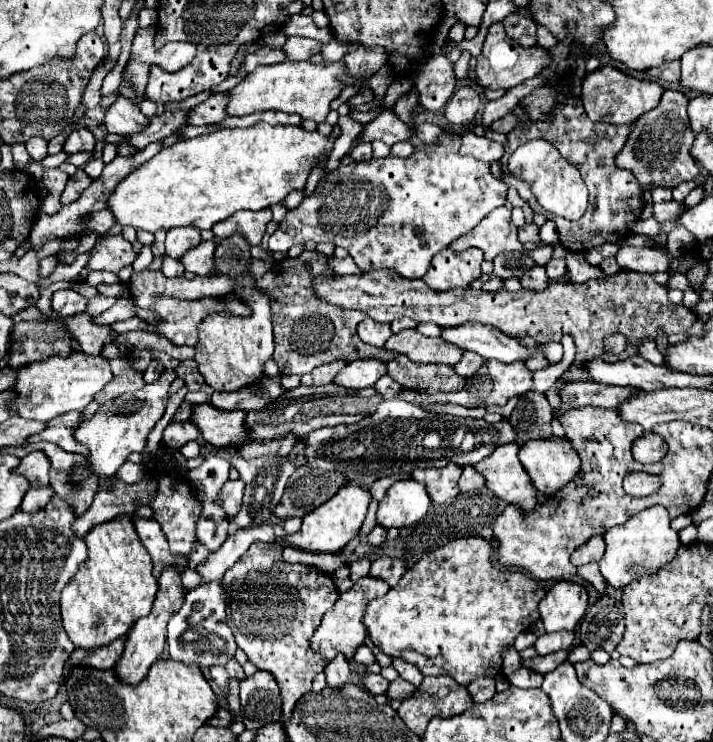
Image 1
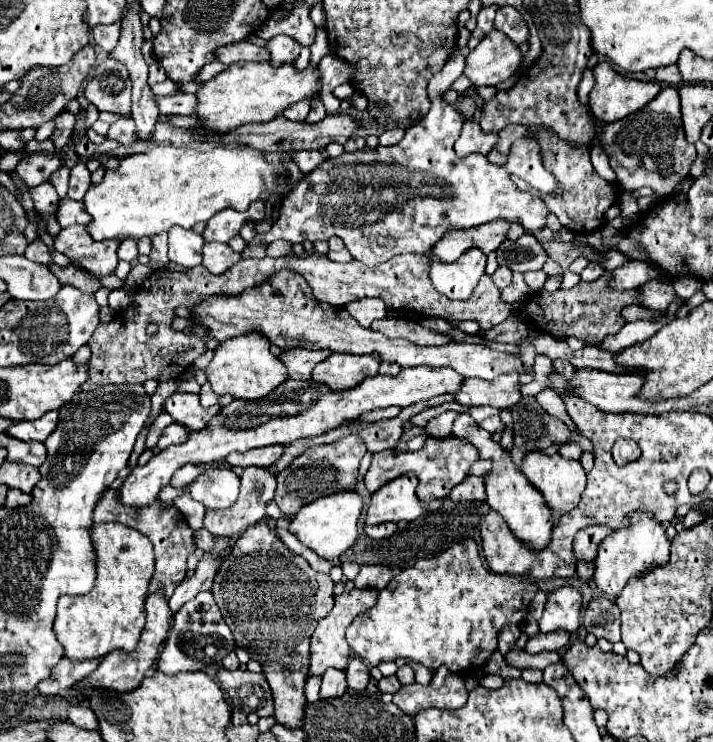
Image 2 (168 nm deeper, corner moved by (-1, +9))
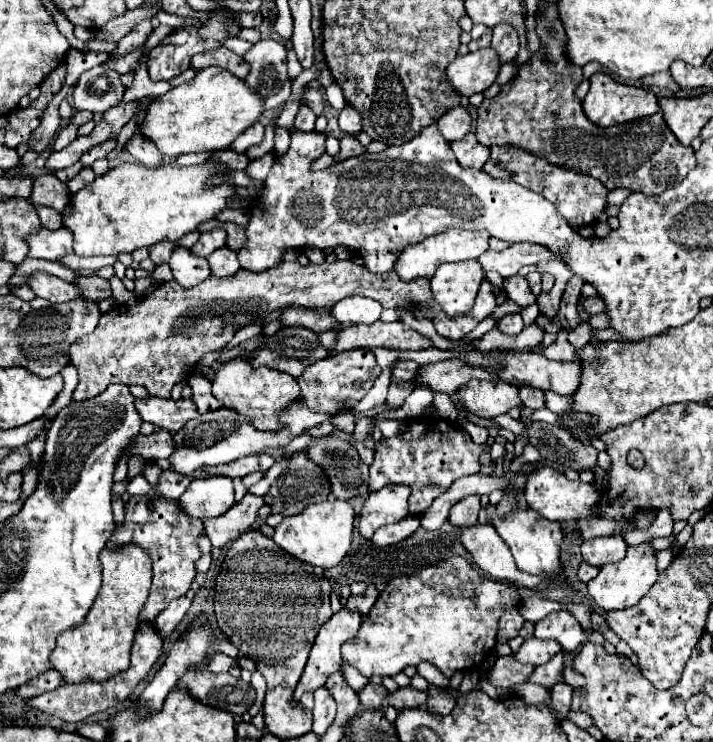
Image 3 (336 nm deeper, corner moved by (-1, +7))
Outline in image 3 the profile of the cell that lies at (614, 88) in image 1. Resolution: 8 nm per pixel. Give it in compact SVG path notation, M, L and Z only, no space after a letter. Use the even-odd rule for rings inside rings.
M594 73L590 77L590 91L588 91L586 99L582 101L582 107L584 107L586 117L600 127L612 127L612 125L618 125L624 121L654 115L660 109L658 97L652 91L644 91L644 89L632 87L632 85L622 85L606 73Z

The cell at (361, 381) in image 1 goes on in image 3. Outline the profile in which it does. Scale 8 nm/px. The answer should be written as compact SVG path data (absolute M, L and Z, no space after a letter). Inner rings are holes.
M350 349L326 357L320 363L314 363L296 381L302 389L302 399L304 403L308 403L308 407L312 407L314 411L330 411L332 415L336 415L340 411L352 409L372 389L378 375L380 375L380 367L372 351Z

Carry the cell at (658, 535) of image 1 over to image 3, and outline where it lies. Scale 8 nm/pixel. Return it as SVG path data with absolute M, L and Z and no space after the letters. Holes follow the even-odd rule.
M644 541L640 545L628 545L626 557L622 561L602 565L598 577L588 581L588 593L594 599L594 603L598 607L602 607L604 611L626 609L626 607L636 605L640 601L640 597L646 595L646 591L652 587L652 583L656 583L656 579L658 579L656 549L652 547L652 543Z

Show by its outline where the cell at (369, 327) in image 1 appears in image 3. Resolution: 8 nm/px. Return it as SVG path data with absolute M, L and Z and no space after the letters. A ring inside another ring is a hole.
M348 297L336 303L336 307L332 307L332 315L336 315L336 319L340 319L342 323L356 325L370 325L376 319L380 319L380 313L382 305L368 297Z

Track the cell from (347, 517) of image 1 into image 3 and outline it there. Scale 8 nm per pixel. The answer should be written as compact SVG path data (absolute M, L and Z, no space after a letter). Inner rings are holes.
M334 499L334 501L322 501L322 503L308 505L302 513L294 517L286 517L276 527L276 533L272 535L272 539L276 541L278 547L288 551L292 557L306 561L310 565L316 565L316 567L330 569L346 557L352 545L352 529L354 529L352 505L348 501Z

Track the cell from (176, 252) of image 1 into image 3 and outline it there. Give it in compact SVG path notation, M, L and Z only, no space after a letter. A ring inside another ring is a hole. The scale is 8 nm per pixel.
M178 243L170 255L170 269L174 273L174 279L182 287L194 287L196 283L200 283L202 279L206 279L210 275L206 257L194 255L188 247L178 245Z

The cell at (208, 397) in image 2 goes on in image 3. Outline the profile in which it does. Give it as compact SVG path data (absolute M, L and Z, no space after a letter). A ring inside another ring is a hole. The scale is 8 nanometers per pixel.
M192 375L188 379L190 387L192 387L192 399L198 407L198 413L208 413L208 411L216 411L222 407L220 401L216 401L216 397L210 391L210 381L202 379L198 375Z

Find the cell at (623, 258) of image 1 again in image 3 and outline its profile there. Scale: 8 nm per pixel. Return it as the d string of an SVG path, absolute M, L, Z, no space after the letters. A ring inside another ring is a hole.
M516 243L500 253L486 251L478 257L484 271L498 271L502 277L512 277L520 271L524 265L534 265L538 261L562 261L562 257L548 247L542 247L538 243Z

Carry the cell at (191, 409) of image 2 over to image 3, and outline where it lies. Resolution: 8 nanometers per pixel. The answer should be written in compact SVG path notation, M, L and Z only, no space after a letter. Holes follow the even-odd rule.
M136 399L136 409L144 421L154 423L158 429L166 429L170 433L180 431L190 419L200 417L192 399Z

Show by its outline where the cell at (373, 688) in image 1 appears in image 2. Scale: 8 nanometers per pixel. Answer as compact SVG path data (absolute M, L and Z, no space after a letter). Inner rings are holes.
M354 657L346 669L346 683L348 689L352 691L364 691L366 685L370 681L370 671L364 665L364 661L360 661L360 657Z

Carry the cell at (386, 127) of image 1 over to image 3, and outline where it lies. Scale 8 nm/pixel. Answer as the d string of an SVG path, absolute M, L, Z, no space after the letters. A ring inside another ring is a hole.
M267 153L259 159L252 160L245 171L254 179L254 181L264 182L273 164L272 154Z

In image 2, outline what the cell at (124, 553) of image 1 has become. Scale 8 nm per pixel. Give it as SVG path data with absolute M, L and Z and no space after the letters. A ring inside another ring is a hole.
M100 523L92 529L92 541L98 551L96 585L86 595L60 597L54 621L56 639L72 661L100 659L116 649L134 651L146 621L144 601L154 573L154 549L148 537L122 523Z

